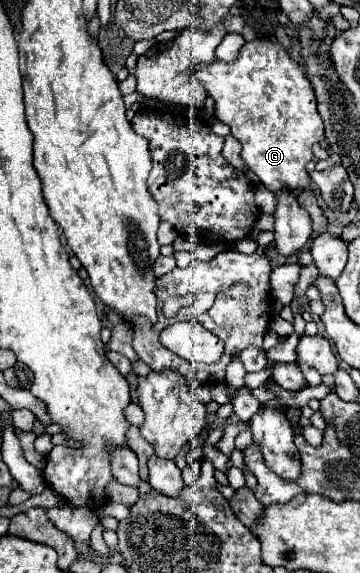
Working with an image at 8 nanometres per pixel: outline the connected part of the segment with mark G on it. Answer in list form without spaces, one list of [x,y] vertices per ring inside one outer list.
[[[253,40],[247,42],[237,60],[233,62],[213,62],[213,64],[199,64],[193,72],[193,78],[203,84],[203,88],[213,96],[215,100],[215,118],[225,122],[231,128],[231,134],[239,140],[241,144],[241,160],[247,164],[251,172],[255,172],[261,180],[261,184],[271,190],[271,192],[281,192],[281,190],[303,190],[309,188],[311,178],[307,174],[307,164],[315,158],[313,156],[313,146],[329,146],[325,132],[323,132],[323,122],[317,112],[317,98],[315,92],[305,78],[303,70],[299,64],[289,58],[287,50],[269,40]]]

